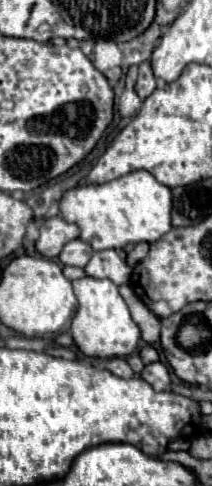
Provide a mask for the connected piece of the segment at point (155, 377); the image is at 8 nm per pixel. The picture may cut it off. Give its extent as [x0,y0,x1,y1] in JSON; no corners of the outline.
[140,362,170,390]

